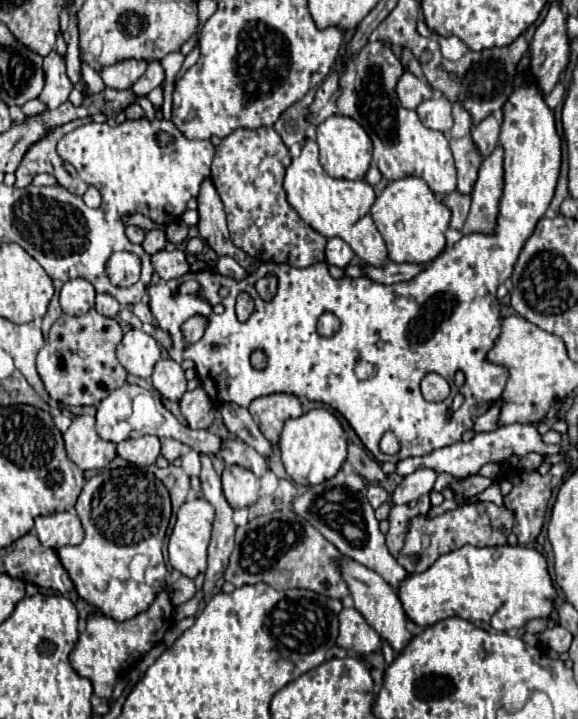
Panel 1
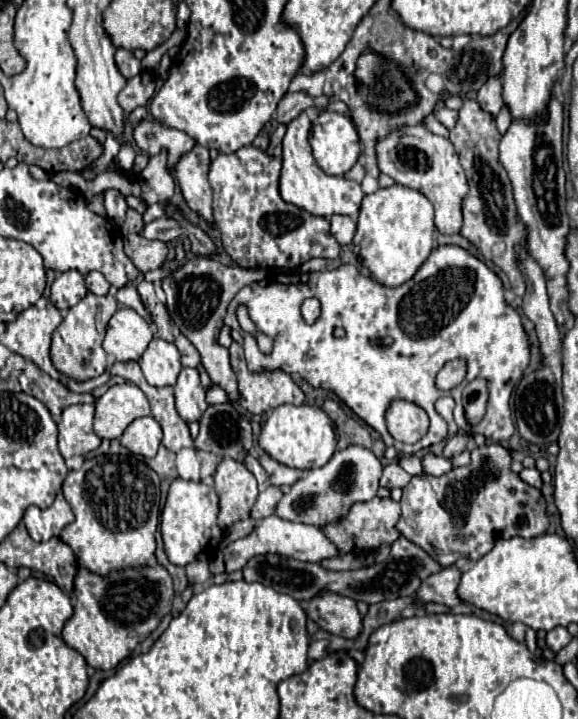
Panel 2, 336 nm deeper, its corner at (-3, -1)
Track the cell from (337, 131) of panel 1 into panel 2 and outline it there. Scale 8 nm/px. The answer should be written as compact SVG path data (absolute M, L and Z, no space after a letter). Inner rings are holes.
M321 111L311 123L309 143L317 165L327 175L345 175L361 155L361 141L355 125L343 113Z

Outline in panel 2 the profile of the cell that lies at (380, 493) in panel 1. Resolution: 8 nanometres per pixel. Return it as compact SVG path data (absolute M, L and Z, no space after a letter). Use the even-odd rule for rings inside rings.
M389 463L383 469L381 485L383 487L389 487L389 489L393 489L393 487L405 487L409 483L409 479L411 479L411 475L403 467L399 467L397 463Z

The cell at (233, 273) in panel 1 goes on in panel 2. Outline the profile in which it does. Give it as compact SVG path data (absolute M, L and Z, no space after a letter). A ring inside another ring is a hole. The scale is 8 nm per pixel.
M193 257L185 265L171 271L161 279L161 287L167 297L167 311L179 331L195 345L201 355L203 367L209 373L211 381L223 387L229 393L229 401L237 399L237 379L229 365L229 351L217 343L219 329L223 327L223 317L231 299L249 283L261 281L265 271L261 269L243 269L243 267L225 267L211 257Z

